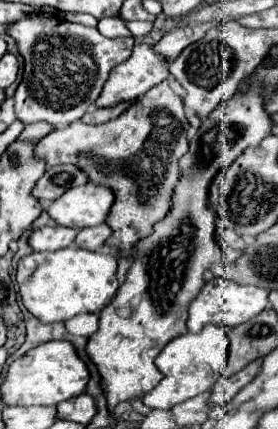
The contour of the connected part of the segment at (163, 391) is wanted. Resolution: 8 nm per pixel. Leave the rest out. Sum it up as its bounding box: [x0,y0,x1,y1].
[144,325,228,409]

